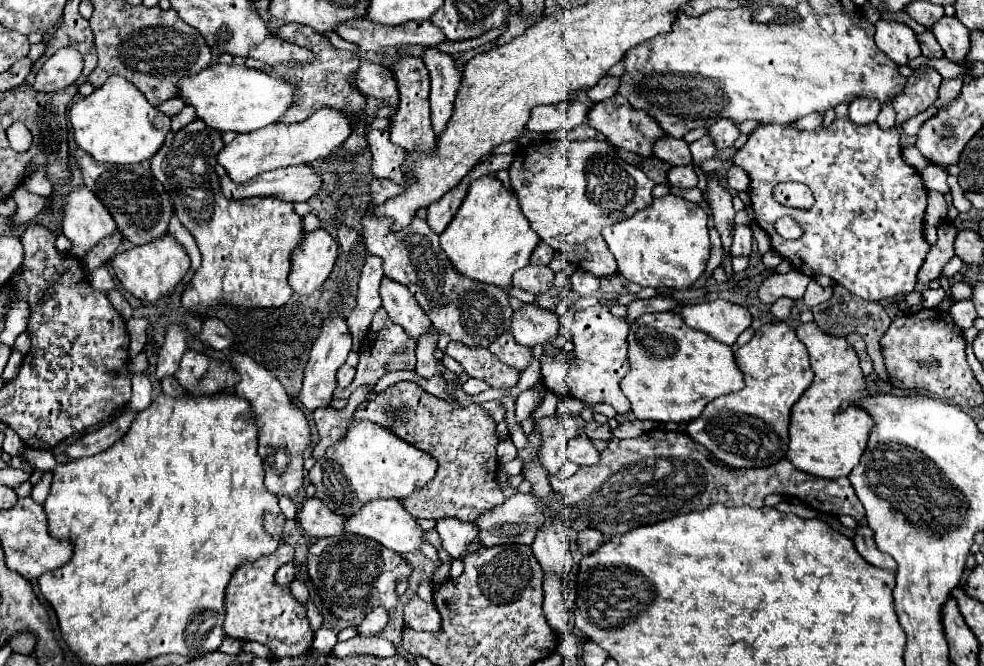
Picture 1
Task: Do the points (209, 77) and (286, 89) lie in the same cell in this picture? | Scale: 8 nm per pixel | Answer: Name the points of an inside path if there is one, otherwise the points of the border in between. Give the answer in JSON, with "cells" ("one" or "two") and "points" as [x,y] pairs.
{"cells":"one","points":[[213,87]]}

